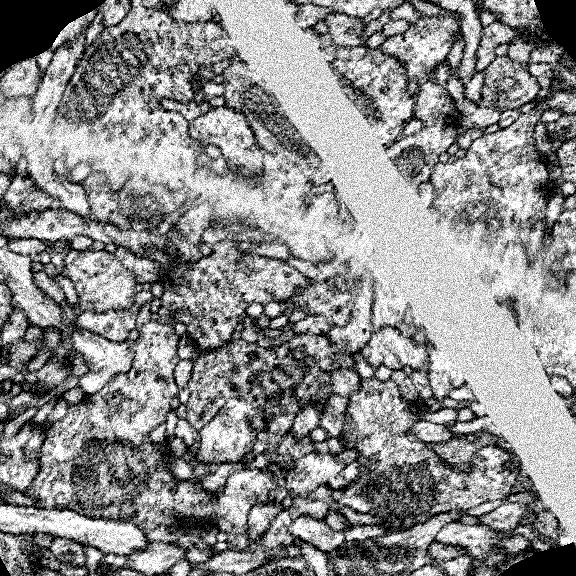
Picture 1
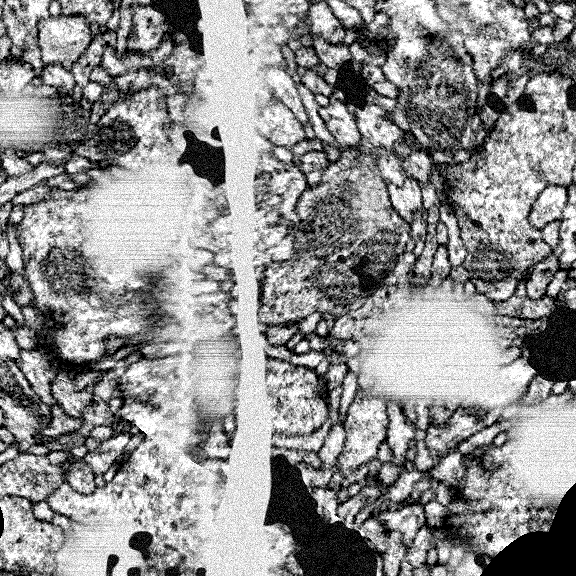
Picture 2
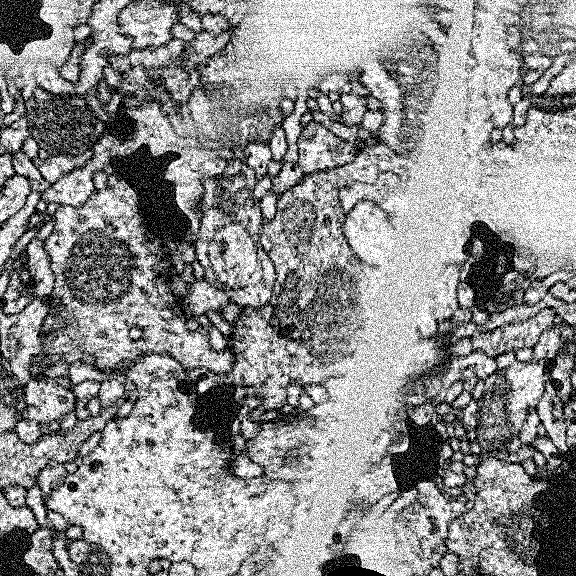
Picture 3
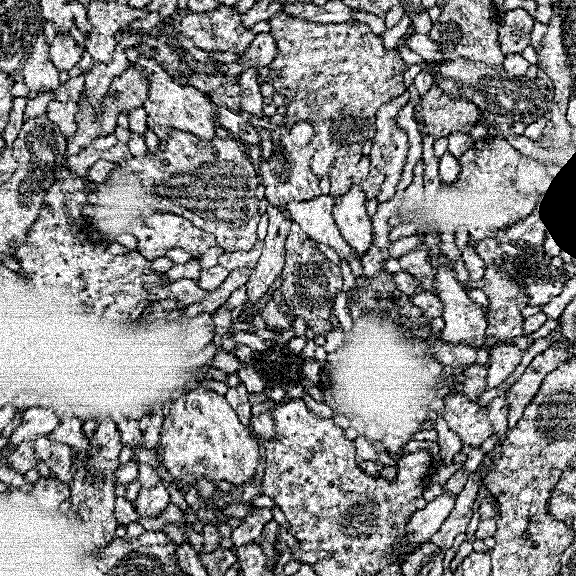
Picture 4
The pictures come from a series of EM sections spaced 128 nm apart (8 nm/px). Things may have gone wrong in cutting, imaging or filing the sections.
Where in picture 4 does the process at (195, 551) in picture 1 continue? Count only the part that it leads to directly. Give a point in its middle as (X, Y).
(472, 463)

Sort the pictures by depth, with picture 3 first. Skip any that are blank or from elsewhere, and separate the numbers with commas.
3, 2, 4, 1

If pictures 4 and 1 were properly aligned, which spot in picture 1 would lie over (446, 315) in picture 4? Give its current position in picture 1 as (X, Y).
(333, 440)

